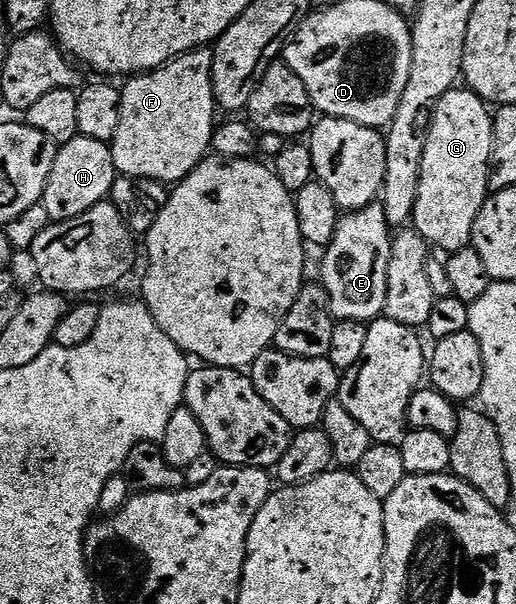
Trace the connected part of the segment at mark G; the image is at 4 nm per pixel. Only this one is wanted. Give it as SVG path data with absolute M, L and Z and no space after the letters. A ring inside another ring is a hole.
M457 87L452 89L446 95L442 95L442 99L436 104L436 108L432 110L432 125L428 129L428 138L426 139L426 151L422 155L422 171L420 172L420 182L418 183L418 203L412 212L412 221L416 232L421 233L424 240L429 246L445 249L445 254L451 255L457 253L460 249L469 248L472 240L472 228L474 227L474 219L478 215L478 211L483 207L485 199L490 195L488 187L488 175L490 172L490 162L492 160L492 122L493 114L490 112L489 106L480 96L473 93L467 87Z

